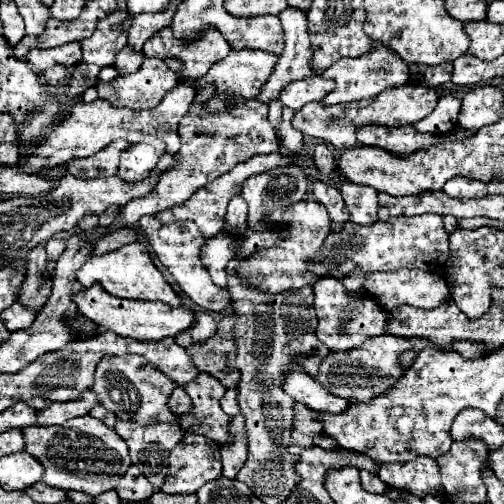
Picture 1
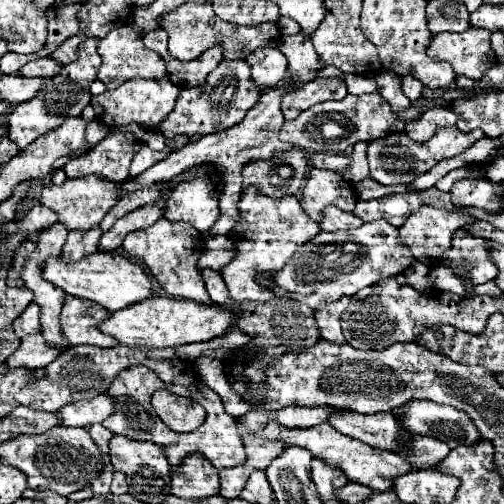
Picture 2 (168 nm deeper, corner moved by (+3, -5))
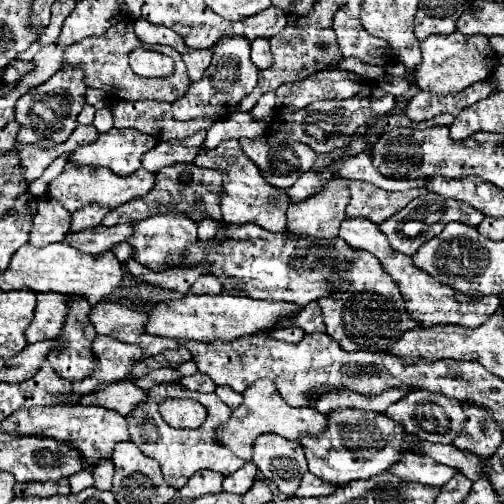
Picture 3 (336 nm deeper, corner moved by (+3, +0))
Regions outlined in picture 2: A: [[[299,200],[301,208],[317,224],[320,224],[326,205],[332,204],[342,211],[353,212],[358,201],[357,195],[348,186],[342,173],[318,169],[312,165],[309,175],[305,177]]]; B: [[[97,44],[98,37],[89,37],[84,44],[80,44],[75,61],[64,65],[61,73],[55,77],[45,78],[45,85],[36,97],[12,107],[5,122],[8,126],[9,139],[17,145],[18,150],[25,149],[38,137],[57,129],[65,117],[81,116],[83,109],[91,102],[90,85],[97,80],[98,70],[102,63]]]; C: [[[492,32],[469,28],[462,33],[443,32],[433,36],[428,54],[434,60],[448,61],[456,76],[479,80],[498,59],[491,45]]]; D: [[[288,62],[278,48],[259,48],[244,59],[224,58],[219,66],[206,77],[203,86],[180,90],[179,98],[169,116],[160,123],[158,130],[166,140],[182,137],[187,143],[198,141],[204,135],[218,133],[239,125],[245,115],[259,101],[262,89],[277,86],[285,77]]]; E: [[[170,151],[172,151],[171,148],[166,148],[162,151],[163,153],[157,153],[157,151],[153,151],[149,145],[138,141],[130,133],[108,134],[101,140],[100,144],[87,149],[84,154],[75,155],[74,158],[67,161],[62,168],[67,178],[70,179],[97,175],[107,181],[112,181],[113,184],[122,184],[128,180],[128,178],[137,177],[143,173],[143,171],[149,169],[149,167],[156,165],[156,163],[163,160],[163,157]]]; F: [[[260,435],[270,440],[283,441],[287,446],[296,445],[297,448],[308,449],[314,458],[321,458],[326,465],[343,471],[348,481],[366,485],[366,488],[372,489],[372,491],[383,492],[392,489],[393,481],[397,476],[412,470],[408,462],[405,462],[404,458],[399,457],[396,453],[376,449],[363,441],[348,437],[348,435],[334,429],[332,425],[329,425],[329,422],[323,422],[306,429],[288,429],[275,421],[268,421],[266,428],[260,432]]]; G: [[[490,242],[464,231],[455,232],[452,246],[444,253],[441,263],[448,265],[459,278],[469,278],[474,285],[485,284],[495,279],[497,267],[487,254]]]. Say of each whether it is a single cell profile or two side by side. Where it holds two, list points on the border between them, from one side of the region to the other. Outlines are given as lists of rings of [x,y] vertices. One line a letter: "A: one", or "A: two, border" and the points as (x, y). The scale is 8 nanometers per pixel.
A: one
B: one
C: one
D: two, border (246, 60), (250, 69), (250, 77), (261, 90)
E: two, border (142, 143), (129, 163), (128, 175), (130, 177)
F: one
G: one

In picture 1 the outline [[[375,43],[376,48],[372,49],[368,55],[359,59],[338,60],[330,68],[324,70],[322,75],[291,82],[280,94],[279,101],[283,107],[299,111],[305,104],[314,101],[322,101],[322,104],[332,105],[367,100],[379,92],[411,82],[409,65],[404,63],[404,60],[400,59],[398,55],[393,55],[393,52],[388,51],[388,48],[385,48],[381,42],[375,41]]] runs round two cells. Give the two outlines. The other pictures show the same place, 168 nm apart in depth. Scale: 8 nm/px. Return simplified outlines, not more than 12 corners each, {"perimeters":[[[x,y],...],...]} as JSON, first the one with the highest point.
{"perimeters":[[[381,42],[322,72],[332,105],[367,100],[411,82],[409,65]],[[317,75],[288,84],[283,107],[299,111],[323,100],[334,80]]]}

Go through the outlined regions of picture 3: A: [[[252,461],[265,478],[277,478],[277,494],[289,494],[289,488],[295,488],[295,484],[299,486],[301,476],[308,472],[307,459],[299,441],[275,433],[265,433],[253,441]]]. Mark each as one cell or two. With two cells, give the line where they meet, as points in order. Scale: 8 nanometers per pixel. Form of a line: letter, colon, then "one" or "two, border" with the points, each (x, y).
A: one

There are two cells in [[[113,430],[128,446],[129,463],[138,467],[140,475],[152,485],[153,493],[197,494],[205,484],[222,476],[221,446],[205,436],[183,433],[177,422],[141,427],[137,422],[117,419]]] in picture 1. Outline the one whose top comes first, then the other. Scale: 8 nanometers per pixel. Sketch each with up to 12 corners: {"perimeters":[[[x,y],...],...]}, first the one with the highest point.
{"perimeters":[[[117,419],[129,463],[161,492],[170,451],[184,436],[177,422],[141,427]],[[184,433],[162,491],[197,494],[222,476],[221,446]]]}

